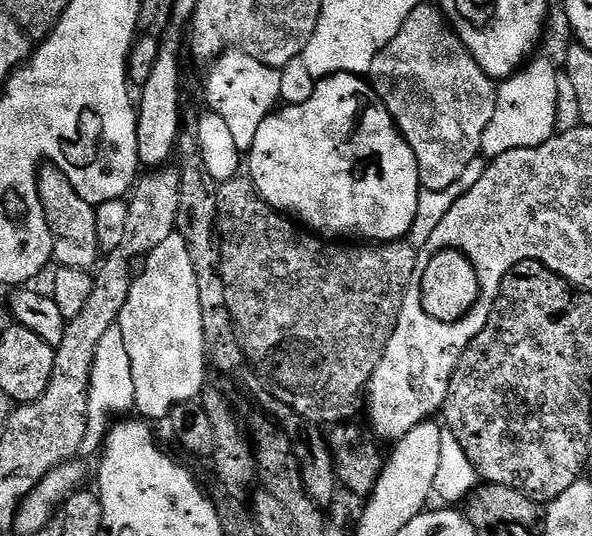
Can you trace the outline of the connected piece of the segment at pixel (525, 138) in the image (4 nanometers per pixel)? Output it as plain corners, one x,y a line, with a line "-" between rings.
530,58
529,62
510,79
504,80
497,87
495,117
491,125
483,129
483,141
480,154
492,161
511,149
531,149
543,145
553,138
557,131
557,76
559,67
549,59

